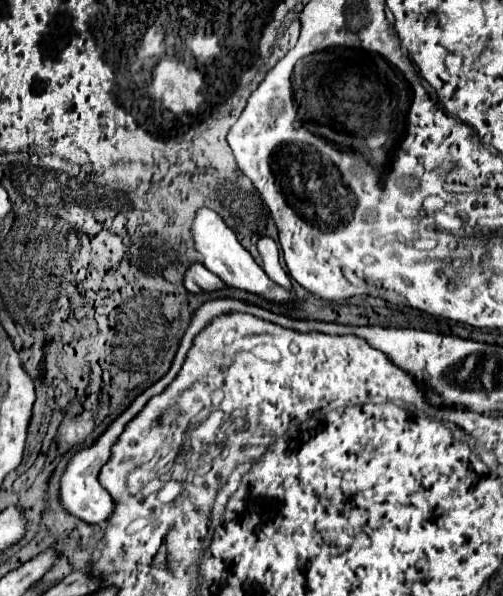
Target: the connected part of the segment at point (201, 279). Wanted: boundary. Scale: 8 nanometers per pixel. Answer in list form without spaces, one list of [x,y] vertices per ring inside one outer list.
[[[193,264],[185,274],[185,288],[191,294],[201,294],[201,292],[223,290],[227,286],[223,282],[219,282],[217,276],[213,272],[209,272],[203,264]]]

